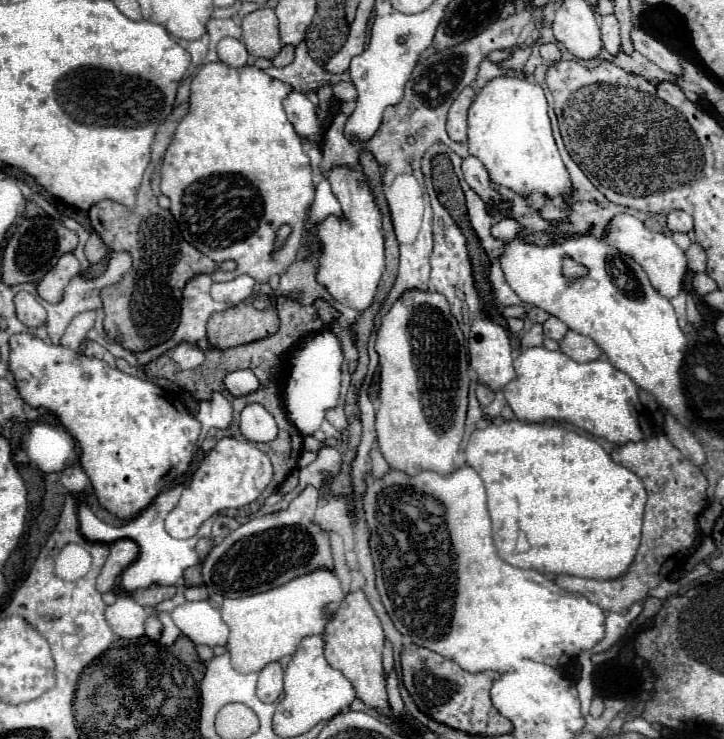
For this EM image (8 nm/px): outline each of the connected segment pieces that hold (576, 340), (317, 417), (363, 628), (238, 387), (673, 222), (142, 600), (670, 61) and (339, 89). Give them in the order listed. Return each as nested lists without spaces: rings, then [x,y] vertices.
[[[569,330],[563,340],[559,340],[559,350],[577,362],[591,362],[601,356],[601,348],[591,338],[573,330]]]
[[[317,298],[313,302],[317,308],[317,318],[323,322],[323,328],[319,332],[309,332],[301,338],[301,344],[289,352],[289,356],[295,356],[295,426],[297,430],[307,436],[313,434],[323,418],[325,412],[337,406],[339,390],[341,390],[341,366],[345,362],[345,354],[341,348],[339,338],[331,330],[333,322],[339,318],[339,312],[331,306],[331,302]]]
[[[351,592],[345,598],[347,606],[341,608],[335,618],[327,624],[325,628],[325,658],[327,662],[341,670],[343,676],[353,684],[355,694],[359,700],[363,700],[367,706],[375,708],[383,716],[391,716],[391,706],[387,698],[387,680],[385,680],[385,670],[381,662],[381,652],[383,652],[383,628],[379,618],[375,616],[367,596],[363,592]]]
[[[235,370],[225,378],[225,386],[233,396],[245,396],[251,394],[259,388],[257,384],[257,376],[253,376],[253,372],[249,370]]]
[[[673,210],[667,214],[667,228],[671,232],[689,232],[693,230],[693,218],[683,210]]]
[[[151,586],[145,590],[137,590],[131,596],[141,606],[157,606],[159,602],[175,596],[175,586]]]
[[[633,30],[631,32],[631,40],[633,40],[635,50],[641,52],[651,62],[655,62],[661,70],[665,70],[665,72],[669,72],[671,76],[677,76],[677,78],[683,76],[681,58],[675,52],[671,52],[665,44],[661,44],[653,36],[645,34],[643,30]]]
[[[339,82],[331,90],[333,90],[333,96],[341,102],[355,102],[355,98],[357,98],[357,90],[351,82]]]

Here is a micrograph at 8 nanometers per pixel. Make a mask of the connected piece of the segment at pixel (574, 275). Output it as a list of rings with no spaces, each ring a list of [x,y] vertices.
[[[569,258],[563,260],[563,276],[565,276],[565,280],[569,280],[569,284],[573,280],[585,276],[585,272],[587,272],[587,268],[583,264],[577,264],[575,260],[569,260]]]

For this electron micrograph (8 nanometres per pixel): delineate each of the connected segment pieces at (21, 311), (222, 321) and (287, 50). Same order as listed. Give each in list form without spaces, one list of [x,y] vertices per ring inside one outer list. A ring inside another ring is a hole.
[[[19,292],[15,296],[15,308],[17,308],[17,318],[27,326],[27,328],[39,328],[45,326],[47,322],[47,312],[41,306],[41,302],[29,294],[29,292]]]
[[[253,298],[239,302],[233,308],[215,312],[207,322],[207,340],[213,348],[225,350],[267,338],[279,330],[279,318],[273,306],[257,310]]]
[[[283,46],[283,48],[281,48],[281,52],[273,58],[273,66],[283,68],[283,66],[291,64],[291,62],[293,62],[293,52],[295,52],[295,48],[293,48],[293,46]]]

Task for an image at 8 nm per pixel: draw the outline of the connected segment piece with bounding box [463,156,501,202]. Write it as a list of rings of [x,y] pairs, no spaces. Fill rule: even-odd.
[[[475,156],[465,158],[465,160],[463,160],[463,176],[465,176],[467,184],[469,184],[475,192],[479,192],[479,196],[481,196],[483,200],[495,198],[497,202],[501,202],[501,198],[497,196],[497,192],[495,192],[493,186],[491,186],[489,174],[487,174],[485,166],[481,164],[481,160],[477,160]]]

